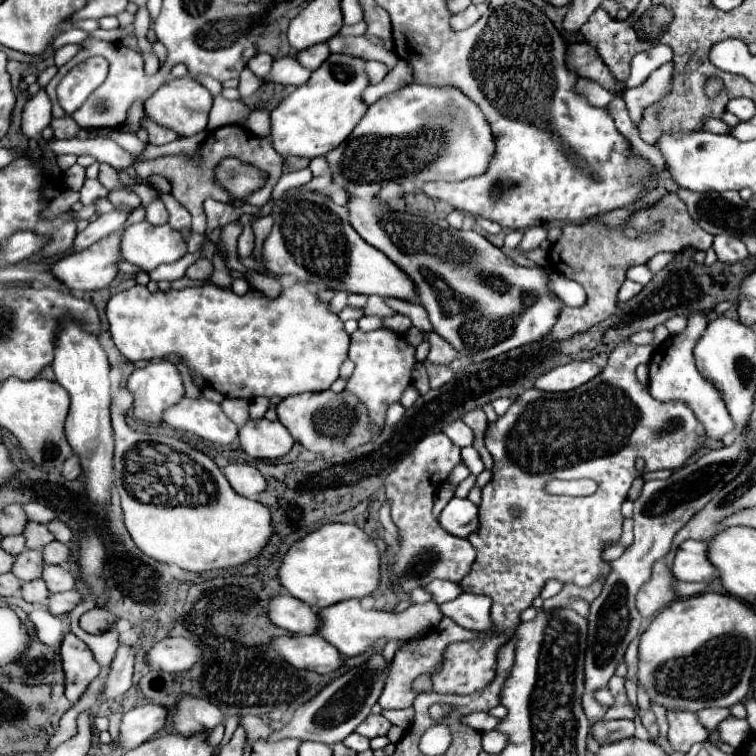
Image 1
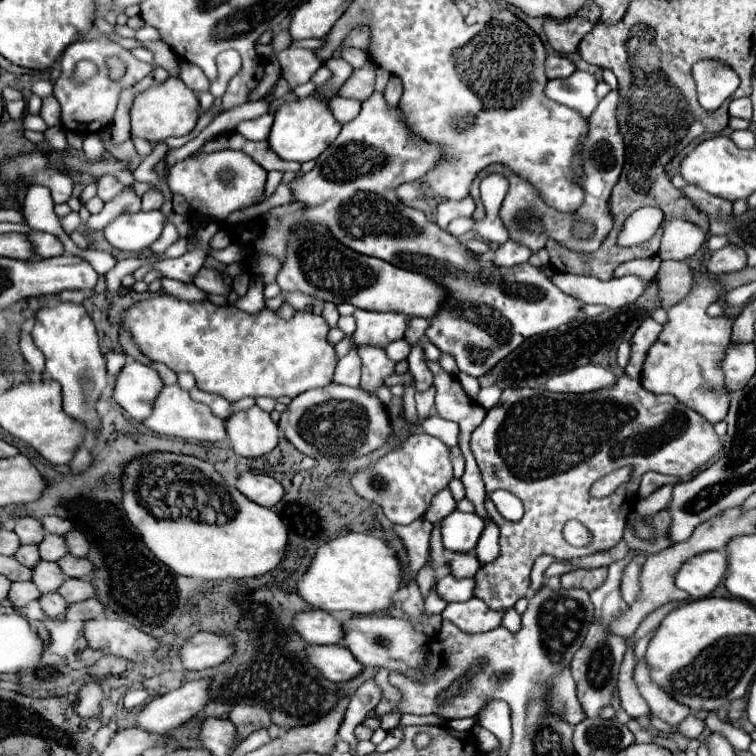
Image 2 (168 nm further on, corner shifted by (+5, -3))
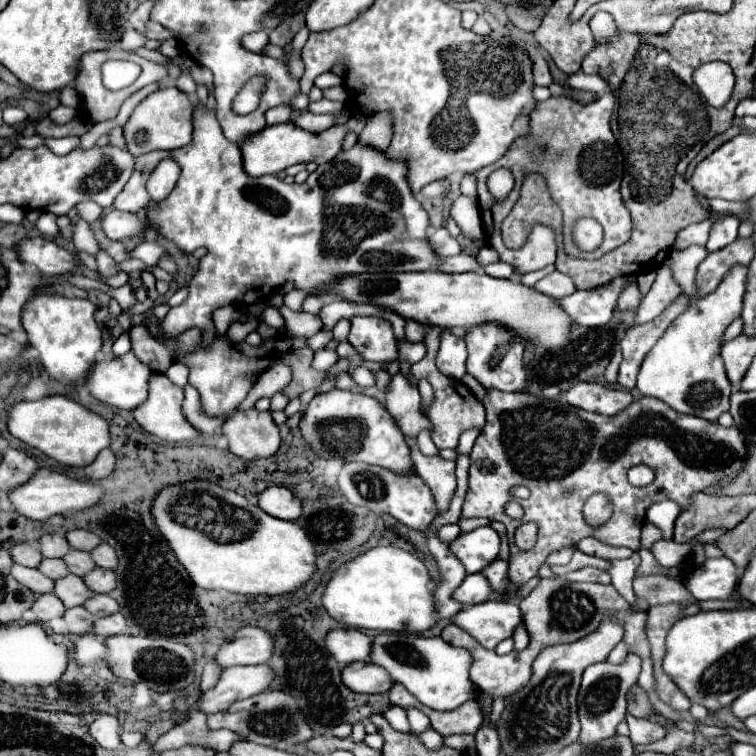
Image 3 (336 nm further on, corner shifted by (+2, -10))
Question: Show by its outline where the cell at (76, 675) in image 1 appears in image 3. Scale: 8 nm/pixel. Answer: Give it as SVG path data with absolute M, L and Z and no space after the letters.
M100 713L98 719L90 725L90 735L106 749L118 751L122 741L120 741L120 723L116 717Z

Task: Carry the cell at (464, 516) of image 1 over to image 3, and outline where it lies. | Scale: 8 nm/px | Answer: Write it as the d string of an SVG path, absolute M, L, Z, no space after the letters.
M480 527L470 533L460 533L452 541L452 553L464 563L468 573L480 573L500 553L500 537L492 527Z

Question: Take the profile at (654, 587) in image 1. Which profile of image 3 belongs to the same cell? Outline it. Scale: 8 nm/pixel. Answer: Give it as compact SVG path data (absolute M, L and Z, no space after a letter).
M632 553L628 559L610 561L610 569L608 569L608 575L612 577L612 585L630 605L636 603L636 595L632 589L632 577L634 577L634 571L638 569L638 563L640 563L638 553Z

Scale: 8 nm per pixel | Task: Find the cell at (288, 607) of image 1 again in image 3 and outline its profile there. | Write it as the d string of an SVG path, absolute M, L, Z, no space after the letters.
M352 627L336 629L326 635L326 647L340 665L368 661L368 655L372 651L372 637Z

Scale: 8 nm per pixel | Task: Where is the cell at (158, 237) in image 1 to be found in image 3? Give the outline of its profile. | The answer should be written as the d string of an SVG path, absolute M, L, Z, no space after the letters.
M116 209L104 213L104 217L100 219L100 223L102 223L102 231L106 233L106 237L114 239L114 241L134 237L140 231L146 229L146 221L144 219L134 217L132 213L116 211Z

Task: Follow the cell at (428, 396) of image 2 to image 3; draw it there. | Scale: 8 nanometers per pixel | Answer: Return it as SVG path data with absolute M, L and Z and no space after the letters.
M422 431L418 437L416 437L416 443L418 443L418 449L422 455L428 455L428 457L434 457L434 455L440 455L440 451L436 449L436 445L432 443L430 439L430 431Z

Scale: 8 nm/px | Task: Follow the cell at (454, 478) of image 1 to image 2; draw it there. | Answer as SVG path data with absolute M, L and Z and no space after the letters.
M445 488L445 490L441 490L437 496L433 496L431 506L429 506L429 510L425 512L425 518L427 518L429 522L441 522L447 514L451 514L451 512L455 510L455 504L457 504L457 502L453 500L451 490Z

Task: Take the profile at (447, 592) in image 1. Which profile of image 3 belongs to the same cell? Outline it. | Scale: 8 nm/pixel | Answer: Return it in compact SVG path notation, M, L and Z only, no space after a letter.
M482 573L476 575L468 575L464 579L464 583L456 589L454 597L464 603L464 605L476 605L476 603L484 603L492 597L492 587L488 583L488 579L484 579Z

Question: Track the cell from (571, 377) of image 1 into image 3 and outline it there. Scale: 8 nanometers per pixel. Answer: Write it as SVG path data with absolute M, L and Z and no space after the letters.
M576 383L564 393L564 401L600 415L616 415L636 397L626 389L608 389L598 383Z

